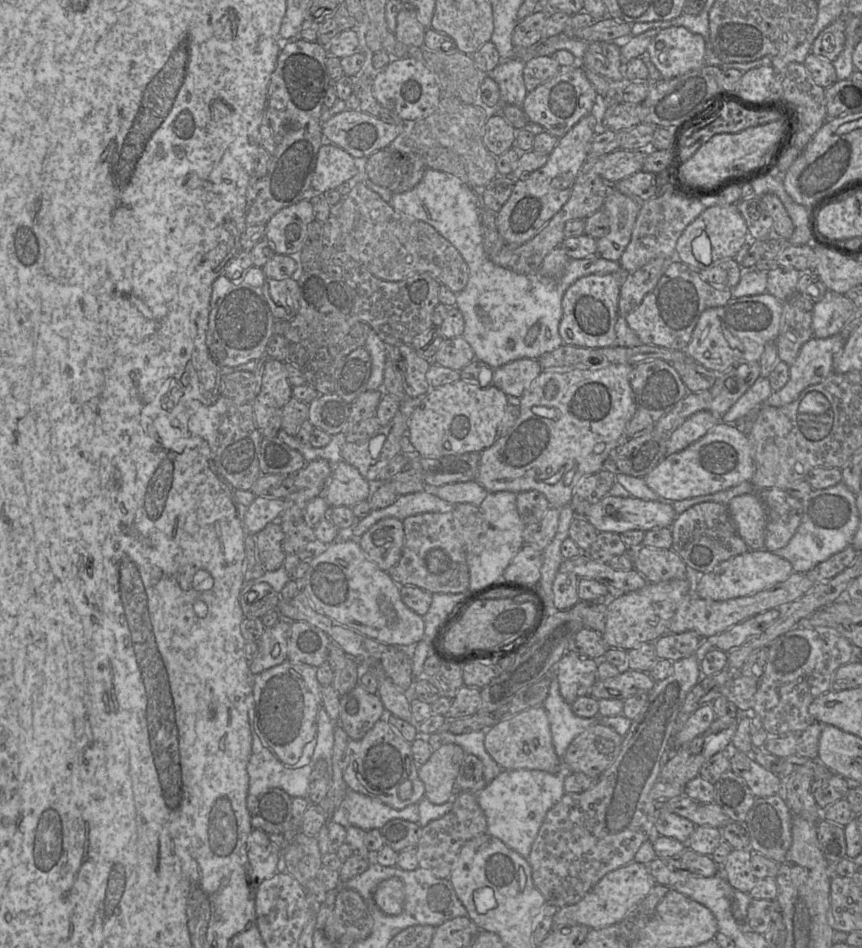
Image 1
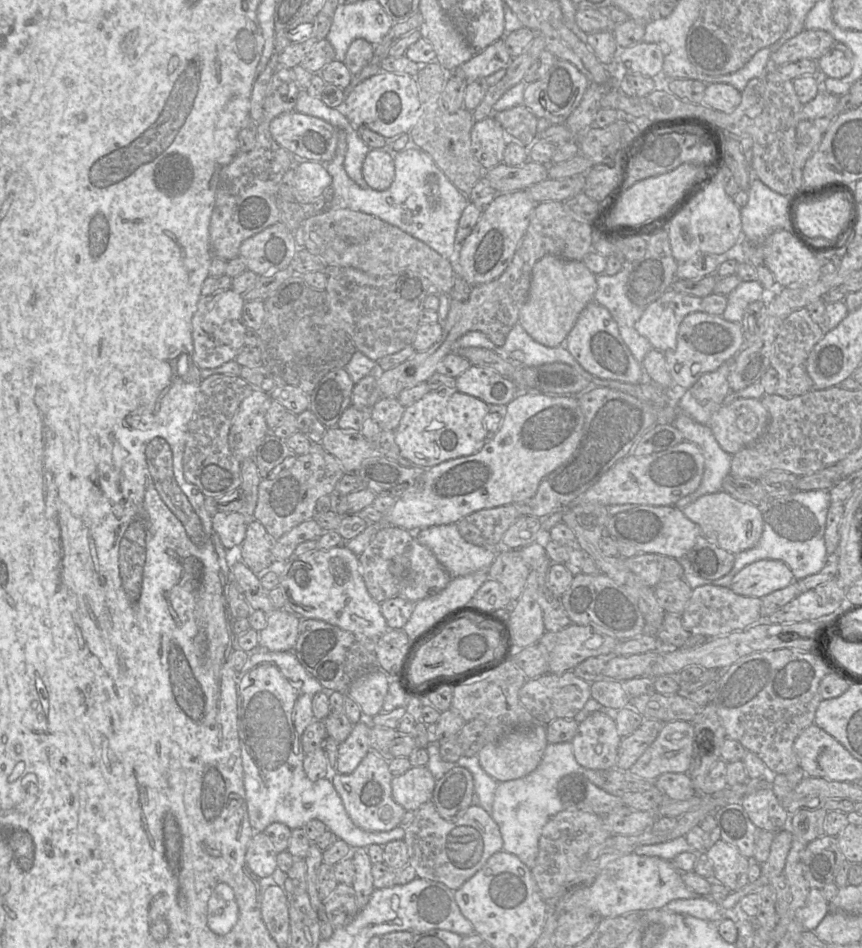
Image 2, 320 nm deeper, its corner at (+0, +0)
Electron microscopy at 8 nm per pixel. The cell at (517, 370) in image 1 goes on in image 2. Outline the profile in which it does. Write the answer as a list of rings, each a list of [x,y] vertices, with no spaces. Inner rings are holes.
[[[471,366],[456,378],[456,390],[487,405],[506,405],[518,393],[518,386],[492,368]]]

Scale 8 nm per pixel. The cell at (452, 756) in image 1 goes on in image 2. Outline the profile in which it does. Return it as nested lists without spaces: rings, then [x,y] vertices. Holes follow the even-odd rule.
[[[412,766],[403,774],[393,777],[393,798],[406,811],[416,811],[422,804],[432,800],[436,781],[427,766]]]

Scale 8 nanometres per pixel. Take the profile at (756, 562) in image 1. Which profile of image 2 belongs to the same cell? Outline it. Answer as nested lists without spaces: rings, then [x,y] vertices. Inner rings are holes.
[[[758,560],[740,570],[730,589],[742,596],[763,598],[794,581],[790,568],[780,560]]]

